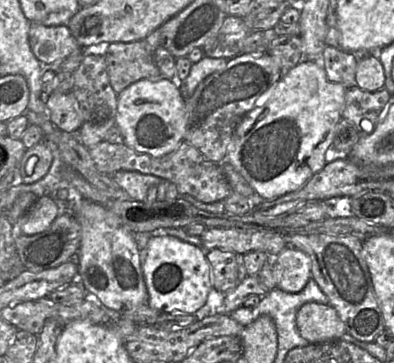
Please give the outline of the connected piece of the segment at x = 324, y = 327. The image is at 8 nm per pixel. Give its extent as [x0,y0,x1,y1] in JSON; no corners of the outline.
[296,302,346,344]

